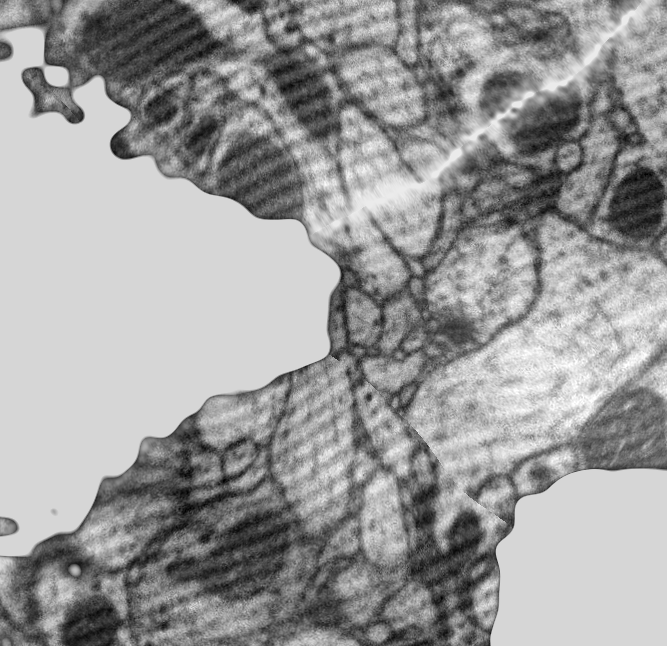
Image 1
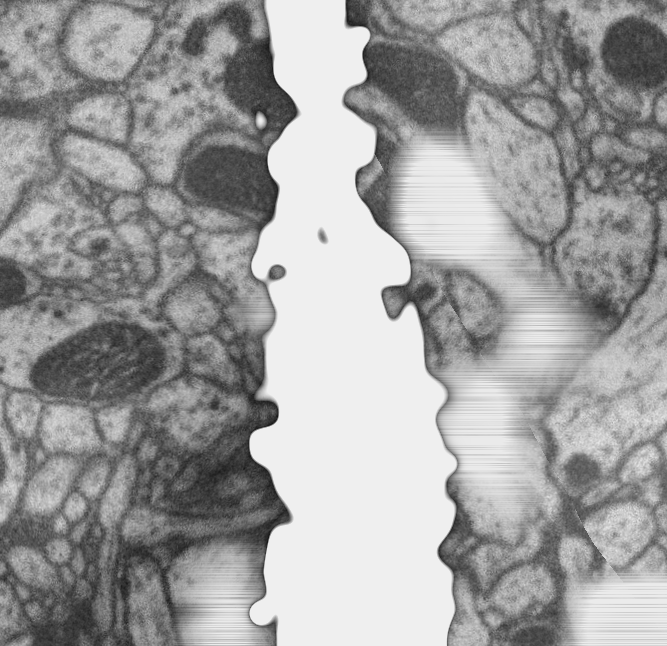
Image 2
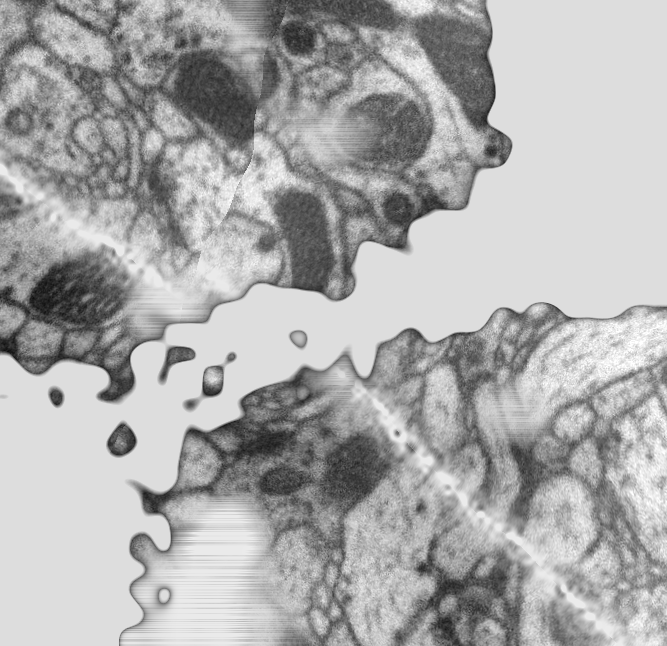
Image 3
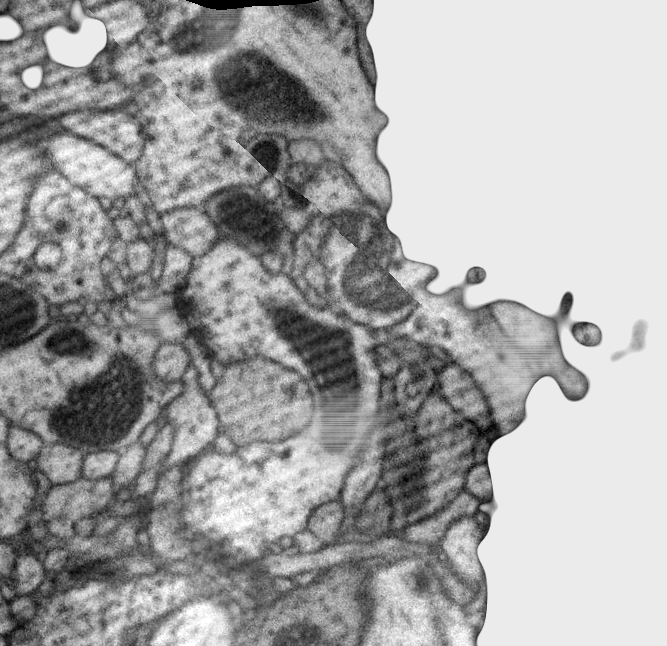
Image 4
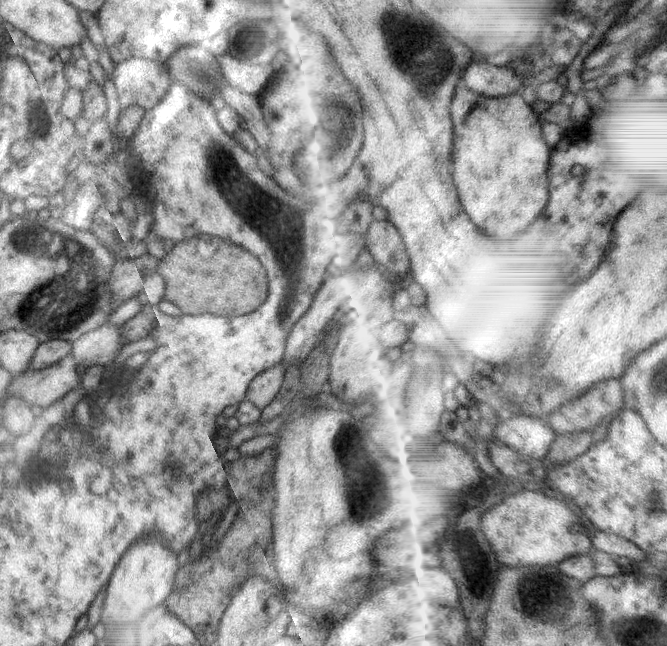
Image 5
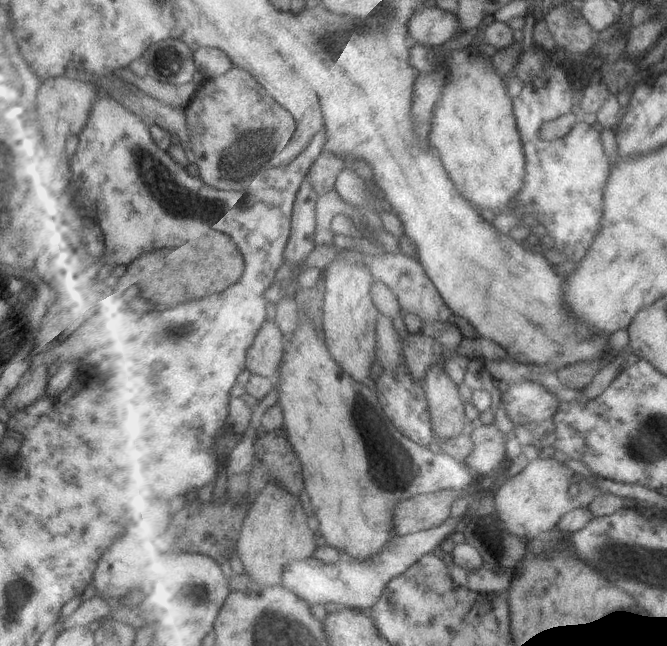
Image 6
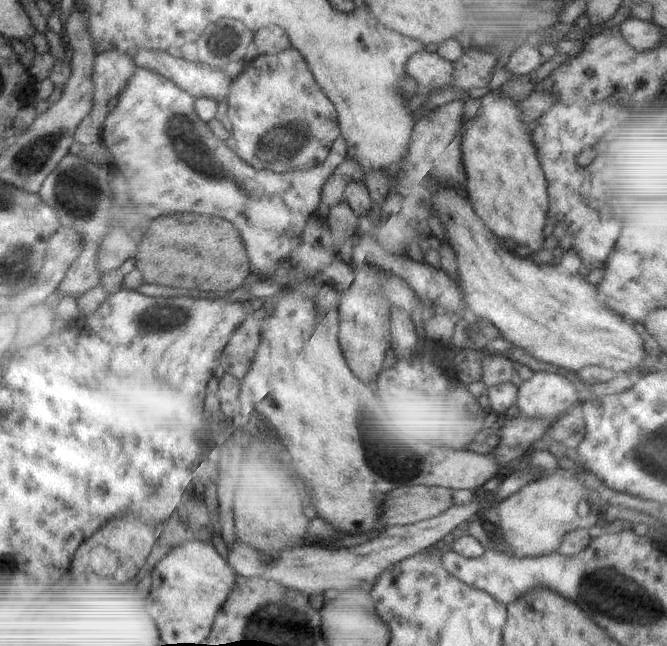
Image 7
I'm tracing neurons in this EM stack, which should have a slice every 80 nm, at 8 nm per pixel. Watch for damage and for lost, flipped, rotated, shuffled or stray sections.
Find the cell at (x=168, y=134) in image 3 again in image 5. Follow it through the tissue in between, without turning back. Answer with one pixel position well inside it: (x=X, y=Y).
(x=139, y=83)

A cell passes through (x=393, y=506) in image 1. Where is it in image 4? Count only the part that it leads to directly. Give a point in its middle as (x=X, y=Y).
(x=464, y=544)

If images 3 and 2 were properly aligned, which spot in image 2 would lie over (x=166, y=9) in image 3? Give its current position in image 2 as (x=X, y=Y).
(x=178, y=111)

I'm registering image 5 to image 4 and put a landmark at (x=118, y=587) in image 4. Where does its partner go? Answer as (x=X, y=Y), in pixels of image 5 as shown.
(x=84, y=498)

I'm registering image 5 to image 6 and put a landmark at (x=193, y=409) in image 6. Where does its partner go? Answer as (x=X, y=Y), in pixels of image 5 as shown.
(x=204, y=473)

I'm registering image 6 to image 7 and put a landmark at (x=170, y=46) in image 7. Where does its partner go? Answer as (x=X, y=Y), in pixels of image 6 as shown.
(x=118, y=64)

